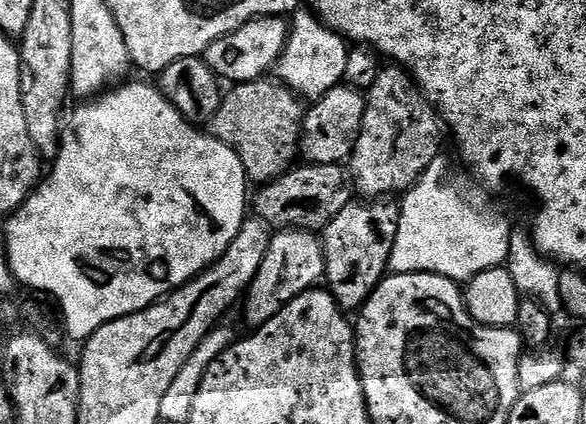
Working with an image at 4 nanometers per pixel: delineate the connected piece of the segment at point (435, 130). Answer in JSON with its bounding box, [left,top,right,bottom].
[347,66,443,198]

